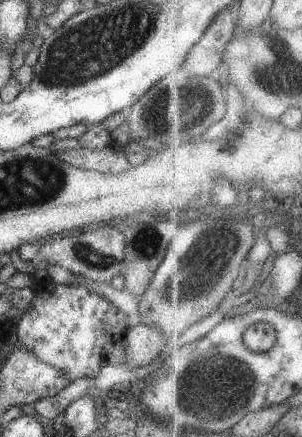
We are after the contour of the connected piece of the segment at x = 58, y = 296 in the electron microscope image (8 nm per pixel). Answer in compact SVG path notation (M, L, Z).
M32 277L34 297L18 324L18 345L61 371L71 383L84 376L95 379L104 364L103 346L131 326L131 318L124 311L104 295L84 286L85 278L79 279L77 284L57 284L51 278Z

